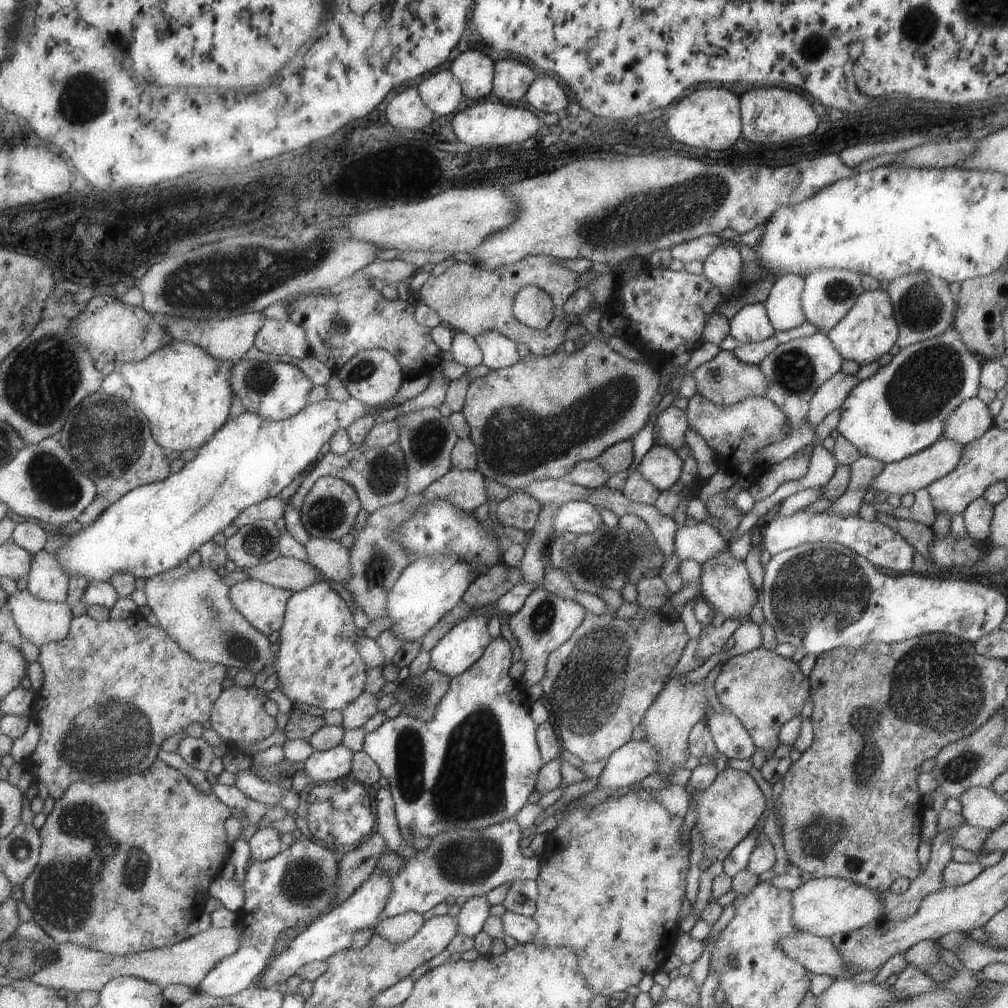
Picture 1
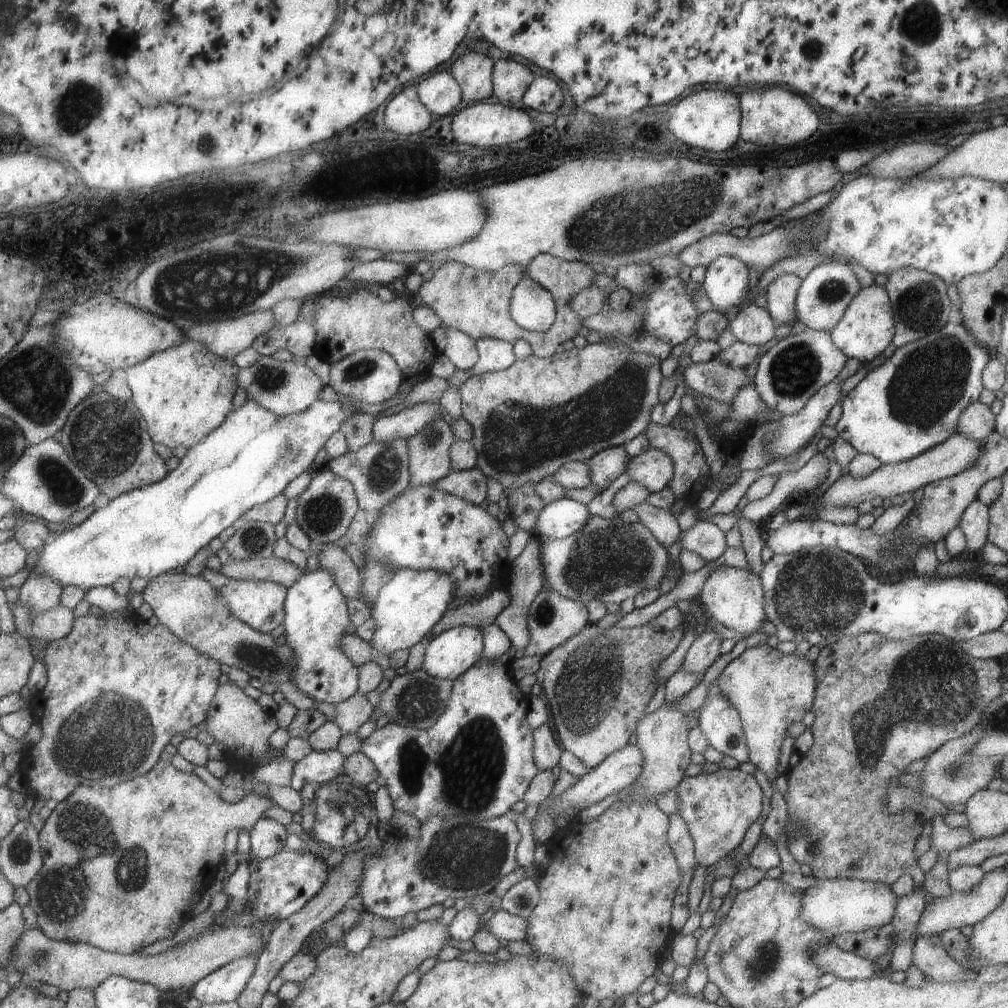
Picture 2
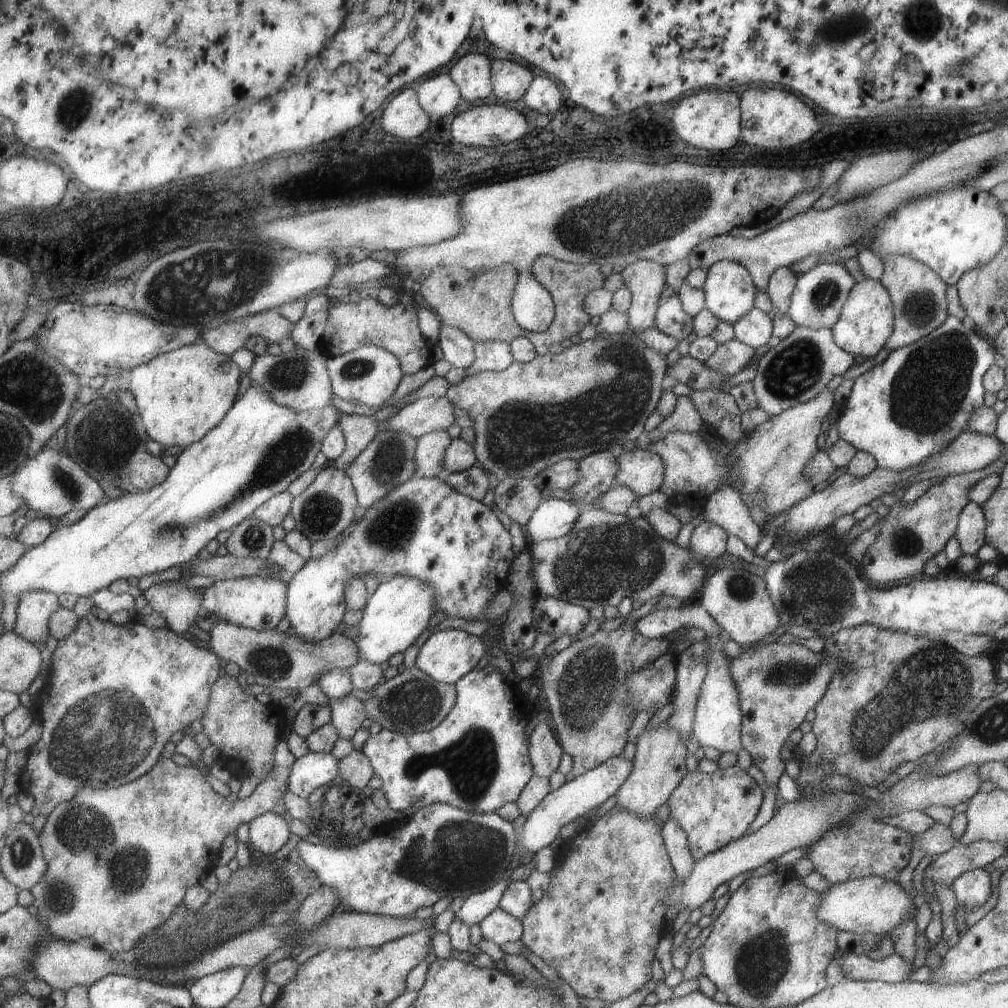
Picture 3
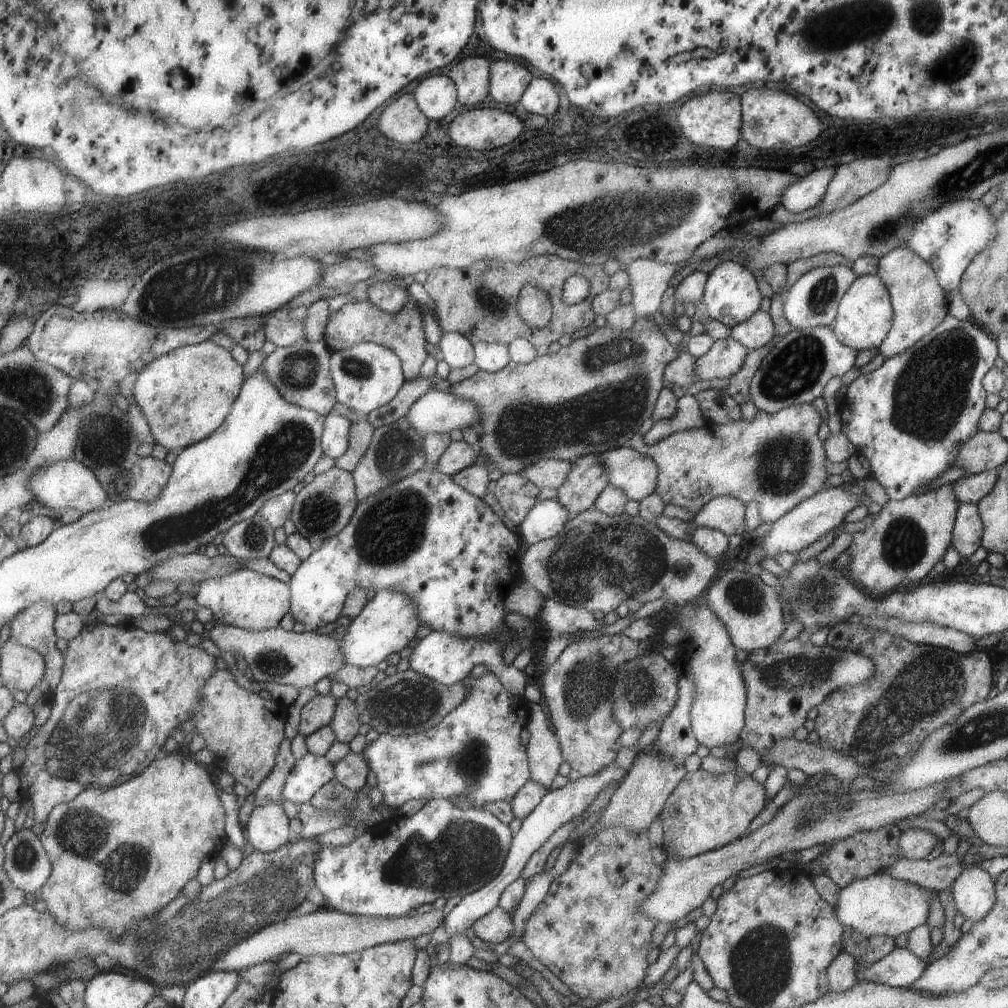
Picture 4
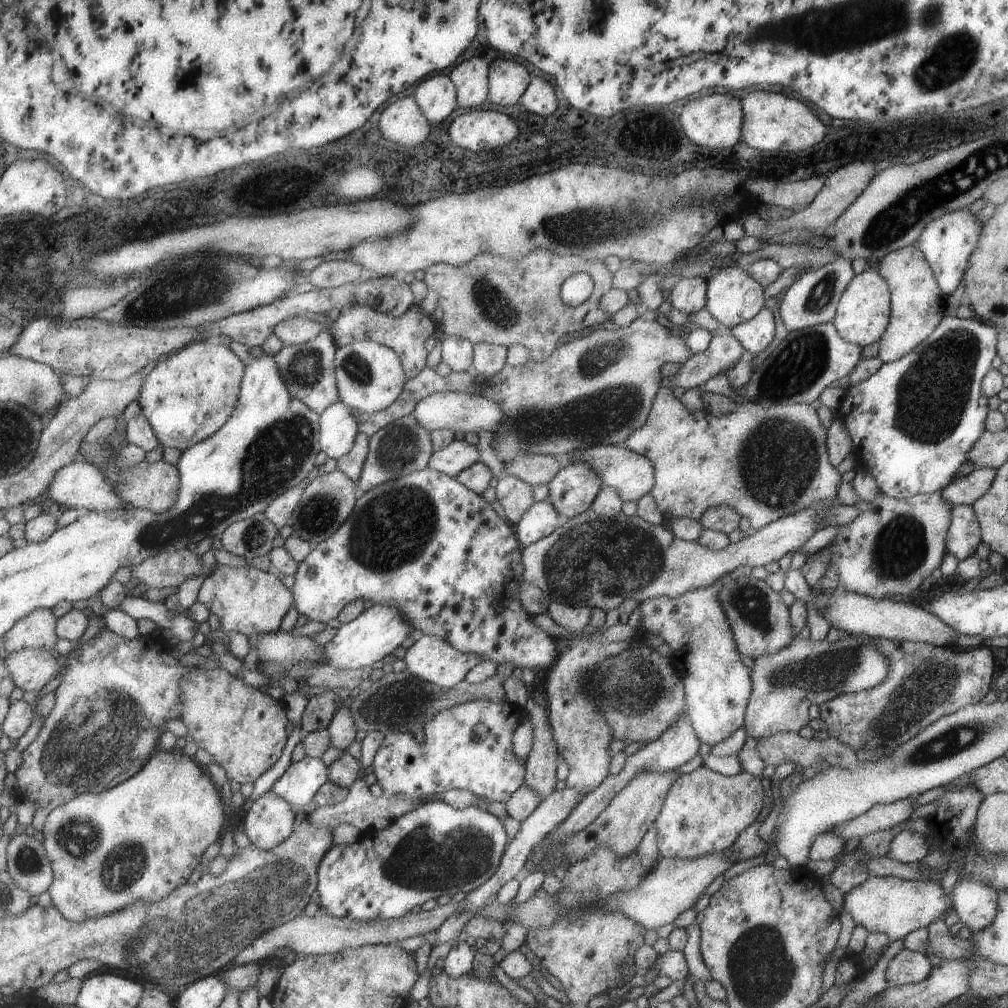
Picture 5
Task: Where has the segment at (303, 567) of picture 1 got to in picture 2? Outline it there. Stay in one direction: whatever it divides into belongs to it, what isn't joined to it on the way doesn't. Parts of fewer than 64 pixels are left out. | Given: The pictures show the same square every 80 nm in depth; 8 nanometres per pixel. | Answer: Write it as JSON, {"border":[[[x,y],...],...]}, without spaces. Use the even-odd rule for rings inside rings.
{"border":[[[275,556],[270,559],[244,561],[230,558],[228,562],[219,568],[219,573],[230,579],[277,582],[277,584],[283,584],[289,589],[306,572],[306,570],[295,568],[295,566],[294,562]]]}

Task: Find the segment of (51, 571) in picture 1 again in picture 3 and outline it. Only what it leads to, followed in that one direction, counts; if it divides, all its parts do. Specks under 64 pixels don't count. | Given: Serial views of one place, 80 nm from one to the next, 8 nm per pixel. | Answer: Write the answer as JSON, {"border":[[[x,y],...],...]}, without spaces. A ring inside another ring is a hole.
{"border":[[[27,591],[17,607],[14,630],[37,644],[50,635],[49,619],[61,608],[60,596],[49,591]]]}

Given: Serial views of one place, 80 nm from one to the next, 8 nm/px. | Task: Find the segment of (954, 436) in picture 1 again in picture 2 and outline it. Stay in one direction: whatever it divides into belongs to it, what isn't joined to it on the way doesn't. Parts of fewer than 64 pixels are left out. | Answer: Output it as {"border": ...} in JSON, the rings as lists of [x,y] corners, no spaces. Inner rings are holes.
{"border":[[[975,401],[959,413],[955,434],[966,439],[982,441],[993,430],[994,414],[987,405]]]}

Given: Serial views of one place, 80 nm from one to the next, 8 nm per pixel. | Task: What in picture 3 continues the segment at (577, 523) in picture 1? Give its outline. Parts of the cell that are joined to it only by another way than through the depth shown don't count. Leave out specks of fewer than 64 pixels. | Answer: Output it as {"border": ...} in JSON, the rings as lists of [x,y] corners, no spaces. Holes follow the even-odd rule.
{"border":[[[556,498],[543,500],[523,527],[529,545],[543,539],[558,539],[565,536],[579,515],[573,501]]]}

